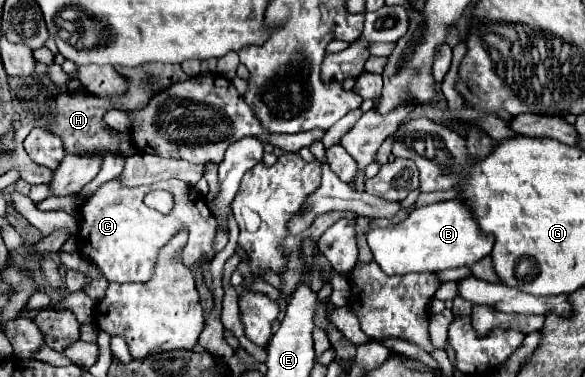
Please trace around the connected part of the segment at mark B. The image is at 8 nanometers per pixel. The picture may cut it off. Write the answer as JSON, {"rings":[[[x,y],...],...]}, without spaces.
{"rings":[[[458,199],[444,201],[444,203],[432,203],[428,207],[418,207],[406,215],[400,223],[390,223],[388,227],[370,229],[366,233],[368,245],[372,249],[374,261],[380,265],[380,269],[386,275],[404,275],[412,271],[440,271],[440,269],[456,269],[466,267],[482,257],[490,255],[494,239],[486,237],[474,219],[470,217],[470,211],[466,211],[466,205]]]}

